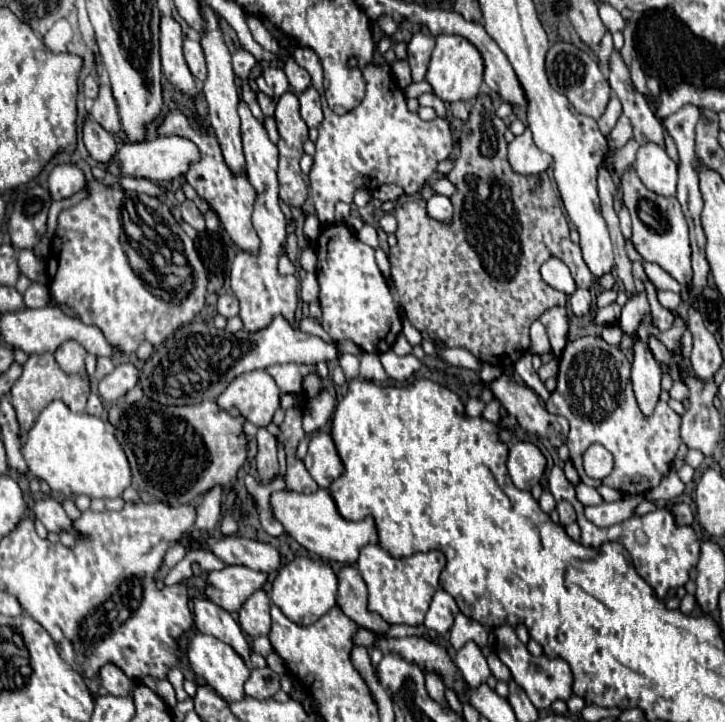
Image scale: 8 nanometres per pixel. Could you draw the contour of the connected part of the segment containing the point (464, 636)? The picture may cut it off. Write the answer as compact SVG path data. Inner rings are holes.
M460 612L450 628L450 642L456 650L460 650L468 640L474 640L480 648L484 648L488 643L488 630Z

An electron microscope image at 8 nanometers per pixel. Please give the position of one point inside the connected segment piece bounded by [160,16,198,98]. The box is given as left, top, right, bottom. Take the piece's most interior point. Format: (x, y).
(174, 66)

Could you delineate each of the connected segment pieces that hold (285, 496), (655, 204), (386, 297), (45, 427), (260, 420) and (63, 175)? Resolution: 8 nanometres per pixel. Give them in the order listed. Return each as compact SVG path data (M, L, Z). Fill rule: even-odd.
M320 488L314 494L298 494L298 492L288 492L288 490L274 492L270 502L274 508L274 516L282 522L286 532L292 538L296 538L298 544L302 544L306 550L318 554L322 560L354 564L358 560L360 548L364 548L366 544L378 542L374 520L370 516L360 522L344 520L336 508L334 498L324 488Z
M634 168L626 170L620 178L622 182L622 198L632 216L632 244L638 254L646 262L658 264L666 270L676 282L688 286L692 282L692 266L690 266L690 240L688 240L688 224L684 220L680 202L676 196L660 196L648 190Z
M346 224L326 226L318 242L316 274L320 282L322 328L334 336L334 340L352 340L368 354L388 352L402 332L402 324L390 288L374 260L374 248L362 244ZM324 246L326 252L322 252Z
M52 402L42 410L22 444L22 454L30 472L66 498L78 494L86 494L88 498L118 498L132 484L126 454L106 428L106 422L90 414L74 414L62 402Z
M256 370L232 380L230 386L218 396L216 404L222 410L238 408L248 422L268 426L274 412L280 408L280 390L266 370Z
M58 164L48 176L48 192L52 200L62 200L78 194L86 184L84 172L76 164Z

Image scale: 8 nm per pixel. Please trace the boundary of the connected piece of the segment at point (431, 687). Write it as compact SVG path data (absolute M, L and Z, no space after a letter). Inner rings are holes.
M426 672L426 690L428 690L430 698L434 698L438 704L442 704L442 706L448 704L448 702L446 702L446 696L444 696L444 684L442 684L442 680L440 680L436 674L432 674L432 672Z

